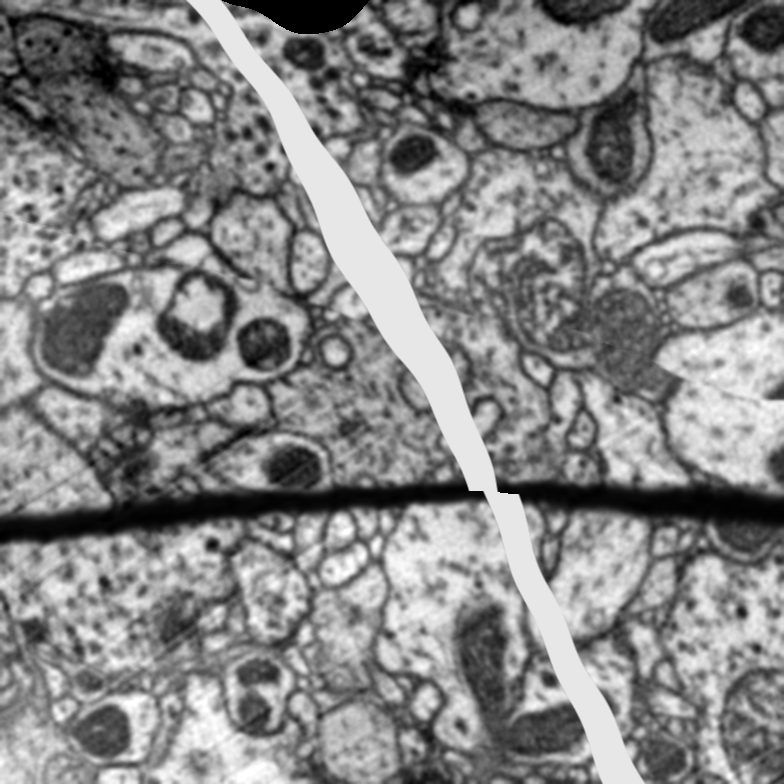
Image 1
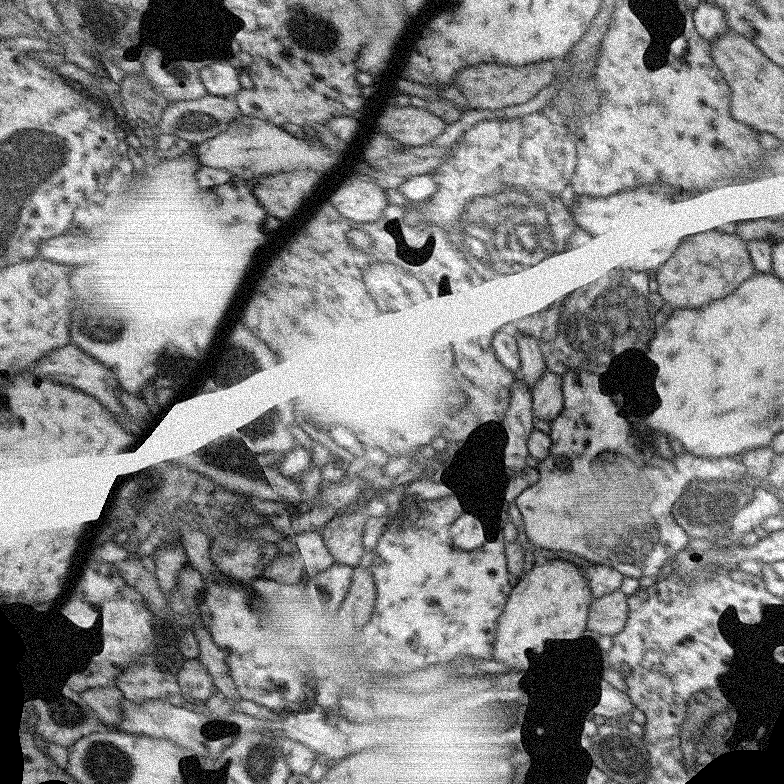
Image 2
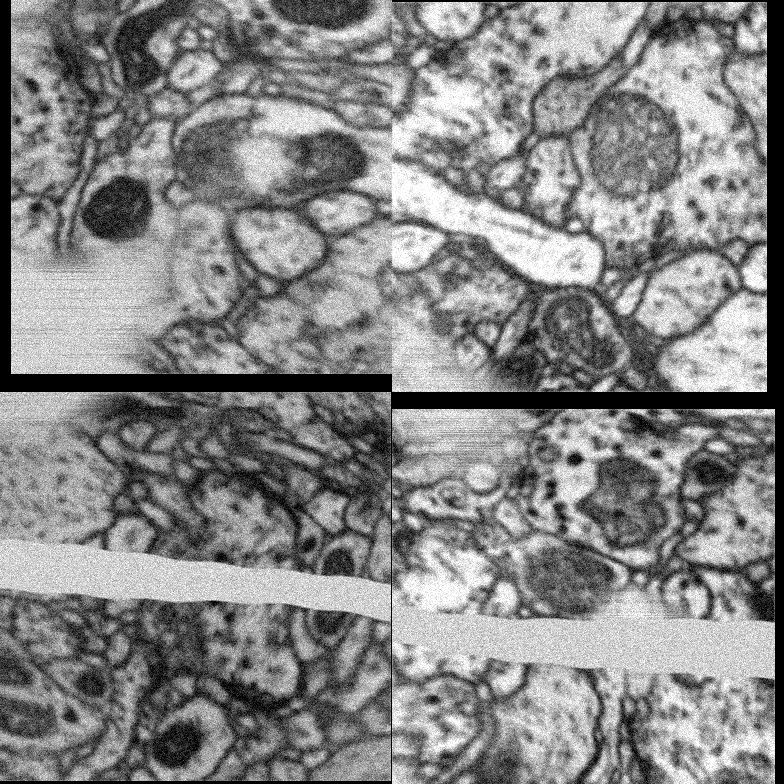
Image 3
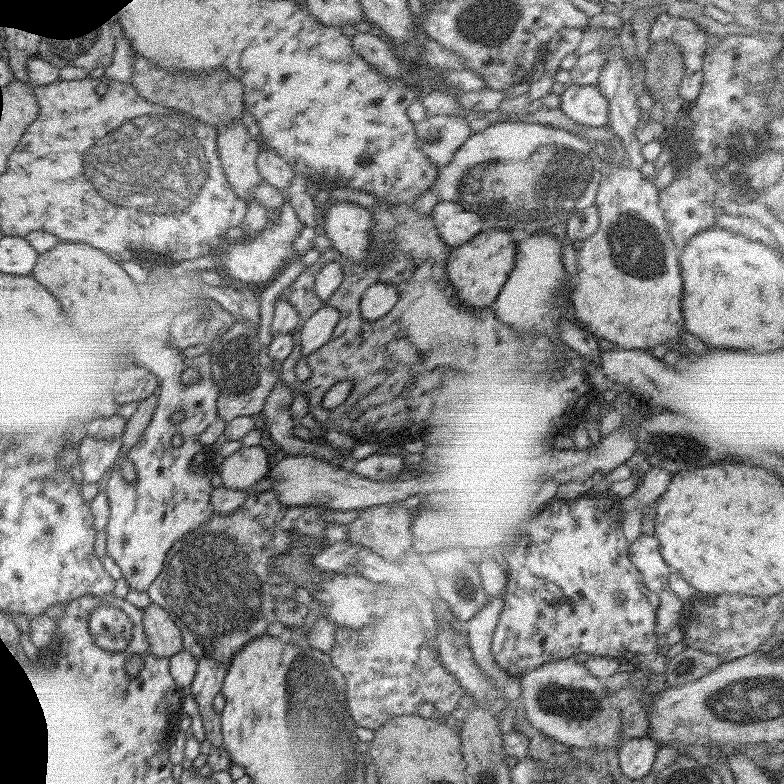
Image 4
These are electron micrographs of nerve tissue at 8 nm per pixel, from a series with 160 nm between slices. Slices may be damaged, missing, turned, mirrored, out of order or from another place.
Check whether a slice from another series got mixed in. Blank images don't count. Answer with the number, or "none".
none

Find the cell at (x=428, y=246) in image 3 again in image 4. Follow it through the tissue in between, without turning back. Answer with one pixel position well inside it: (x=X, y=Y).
(x=348, y=227)

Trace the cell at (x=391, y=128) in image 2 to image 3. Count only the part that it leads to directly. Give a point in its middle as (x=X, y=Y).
(x=506, y=175)

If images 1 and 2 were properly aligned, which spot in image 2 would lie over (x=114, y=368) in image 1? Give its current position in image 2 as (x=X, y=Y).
(x=135, y=328)

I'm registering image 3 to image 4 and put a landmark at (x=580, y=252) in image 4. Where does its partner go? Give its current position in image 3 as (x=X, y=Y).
(x=174, y=226)

